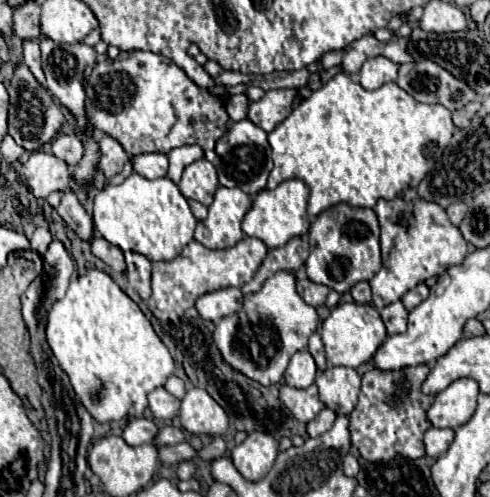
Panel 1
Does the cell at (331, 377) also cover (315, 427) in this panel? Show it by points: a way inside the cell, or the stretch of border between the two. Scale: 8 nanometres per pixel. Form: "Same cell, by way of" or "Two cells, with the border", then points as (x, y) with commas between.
Two cells, with the border (325, 407), (328, 407), (330, 410), (332, 410), (332, 412), (335, 412), (337, 416)

